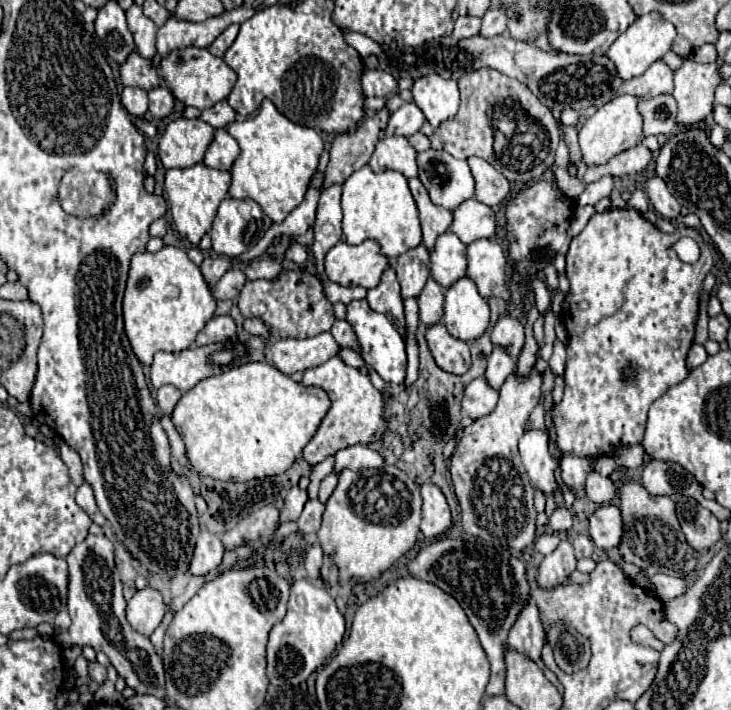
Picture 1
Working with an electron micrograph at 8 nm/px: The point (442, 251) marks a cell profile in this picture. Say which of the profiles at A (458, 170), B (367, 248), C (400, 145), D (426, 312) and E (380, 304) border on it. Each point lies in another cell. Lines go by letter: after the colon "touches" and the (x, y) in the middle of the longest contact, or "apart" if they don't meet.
A: apart
B: apart
C: apart
D: touches (437, 282)
E: apart

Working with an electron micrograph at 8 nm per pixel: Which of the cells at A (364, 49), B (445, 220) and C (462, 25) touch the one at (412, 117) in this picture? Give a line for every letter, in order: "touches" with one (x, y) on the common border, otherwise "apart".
A: apart
B: apart
C: apart

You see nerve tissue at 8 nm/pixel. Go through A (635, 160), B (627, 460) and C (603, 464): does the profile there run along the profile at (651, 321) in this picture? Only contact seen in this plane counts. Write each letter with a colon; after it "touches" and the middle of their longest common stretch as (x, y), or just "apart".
A: apart
B: touches (625, 446)
C: touches (603, 455)

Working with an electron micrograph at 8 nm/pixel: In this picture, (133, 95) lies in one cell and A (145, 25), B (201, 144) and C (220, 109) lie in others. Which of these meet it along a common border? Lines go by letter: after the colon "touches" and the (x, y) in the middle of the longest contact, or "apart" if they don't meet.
A: apart
B: apart
C: apart

